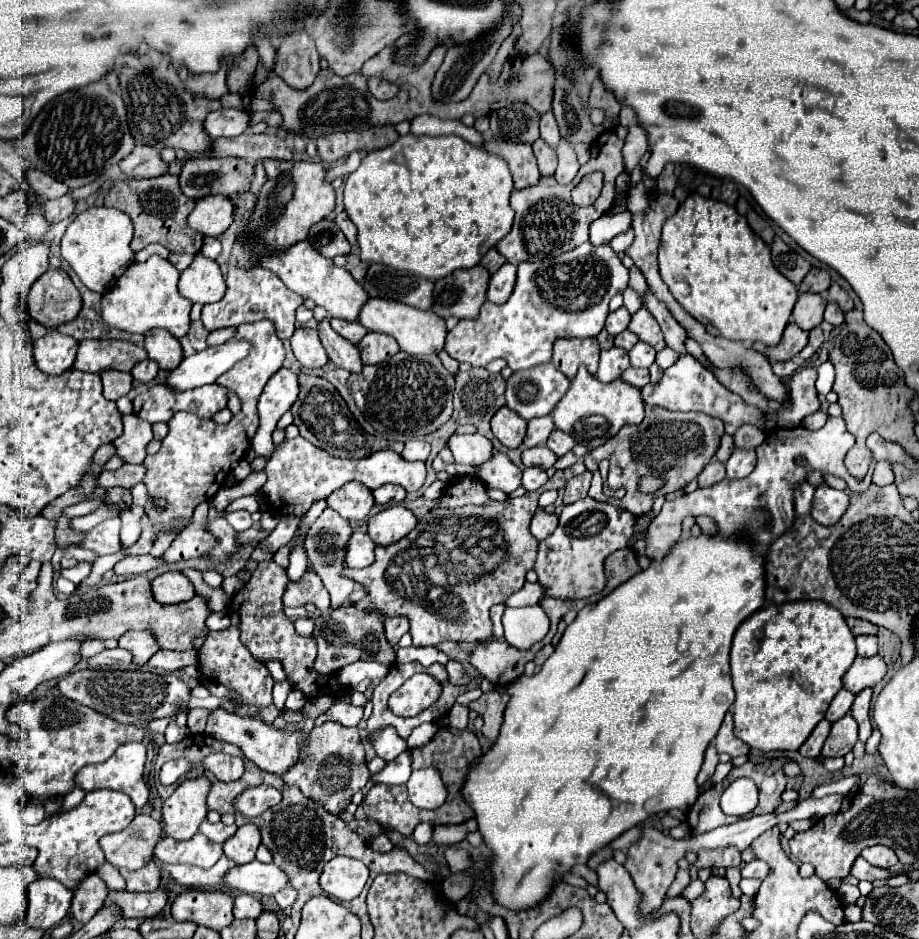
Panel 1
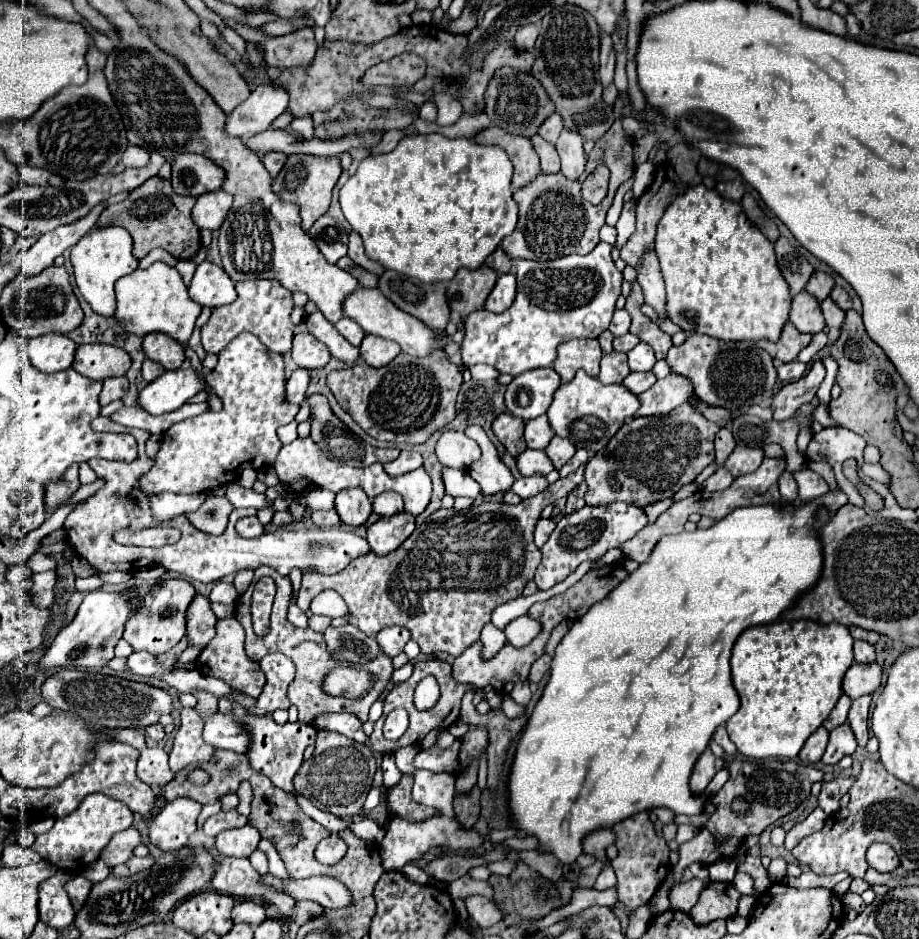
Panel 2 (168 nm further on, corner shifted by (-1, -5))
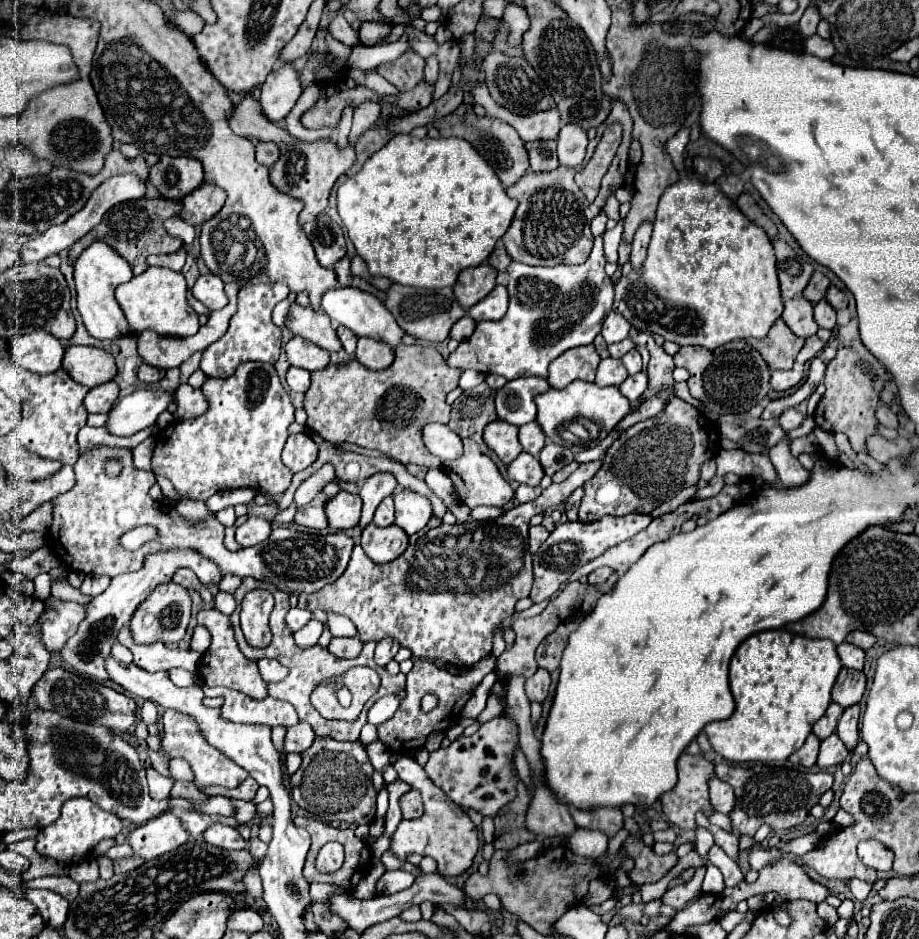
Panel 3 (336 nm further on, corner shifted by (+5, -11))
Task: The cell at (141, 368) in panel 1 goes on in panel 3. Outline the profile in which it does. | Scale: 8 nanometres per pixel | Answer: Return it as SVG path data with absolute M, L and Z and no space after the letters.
M142 364L140 370L138 370L138 378L140 378L140 382L146 382L146 384L152 384L152 382L162 380L164 374L166 374L166 370L160 370L160 368L150 366L150 364Z

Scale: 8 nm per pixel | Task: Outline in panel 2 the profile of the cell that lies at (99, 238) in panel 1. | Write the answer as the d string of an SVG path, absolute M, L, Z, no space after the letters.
M120 226L90 230L90 234L82 236L78 244L72 246L70 262L74 266L76 286L82 292L82 296L88 300L92 310L104 316L112 316L116 310L116 292L114 292L116 280L138 268L138 260L132 256L132 238L128 230Z

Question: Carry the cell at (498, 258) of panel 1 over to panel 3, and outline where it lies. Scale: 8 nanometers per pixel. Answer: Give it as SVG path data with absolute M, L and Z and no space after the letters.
M500 242L500 244L494 248L494 252L490 254L488 264L490 264L490 266L494 266L498 272L506 272L506 266L510 264L510 256L508 256L506 248L502 246L502 242Z

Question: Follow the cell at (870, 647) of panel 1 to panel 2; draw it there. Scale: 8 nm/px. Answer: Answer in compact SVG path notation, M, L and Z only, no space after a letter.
M854 642L854 660L856 662L874 662L876 660L876 650L868 642Z

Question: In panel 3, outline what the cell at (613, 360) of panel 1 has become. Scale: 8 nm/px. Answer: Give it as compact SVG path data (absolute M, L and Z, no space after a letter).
M604 358L596 370L598 386L620 386L628 378L624 364L616 358Z

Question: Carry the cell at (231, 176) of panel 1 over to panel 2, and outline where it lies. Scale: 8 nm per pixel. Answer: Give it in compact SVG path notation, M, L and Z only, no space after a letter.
M180 154L172 162L172 188L176 194L202 196L204 192L214 192L222 188L226 174L200 154Z

